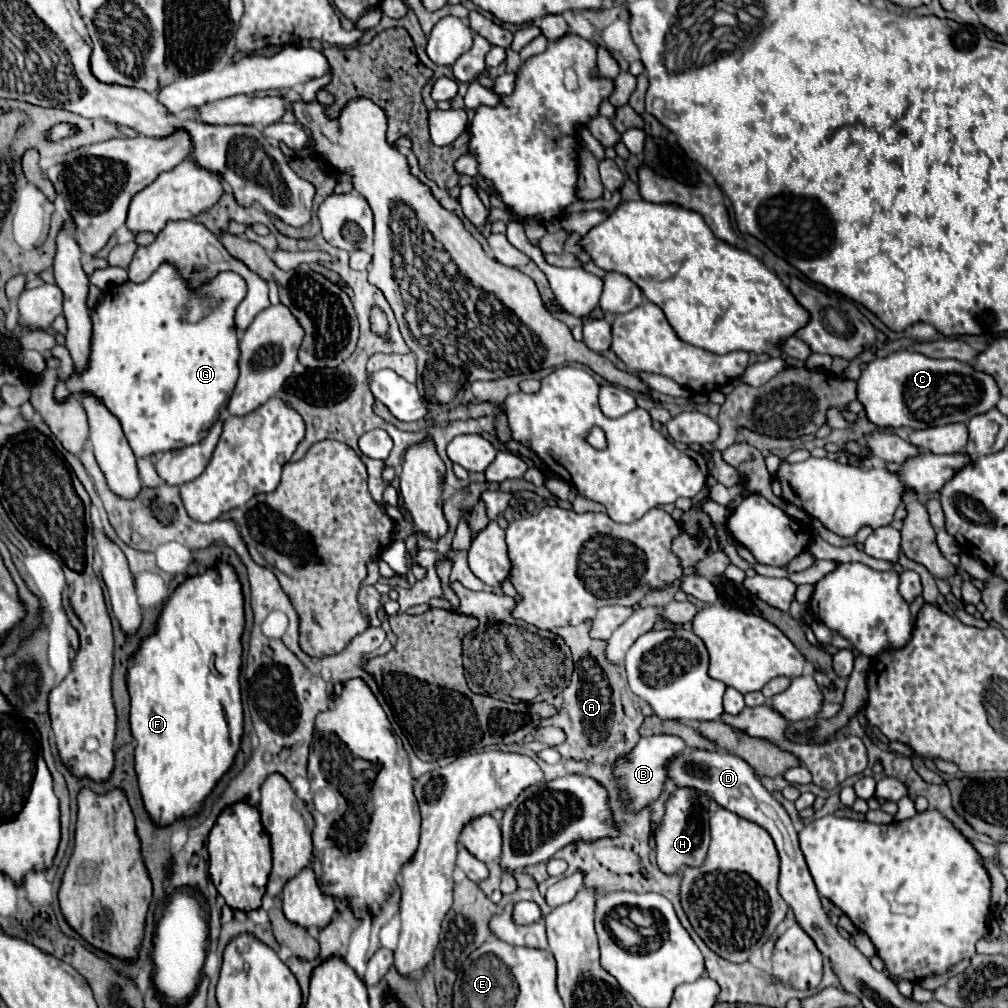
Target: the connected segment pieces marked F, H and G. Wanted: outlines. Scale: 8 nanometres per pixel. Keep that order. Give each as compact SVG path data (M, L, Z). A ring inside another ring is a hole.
M220 562L218 566L208 568L204 574L188 576L182 584L176 586L174 594L168 598L168 602L162 606L160 616L156 620L156 630L154 634L146 636L140 644L140 648L132 654L130 662L132 666L128 668L128 692L132 700L130 708L130 726L132 726L132 736L136 738L136 774L138 774L138 786L142 792L144 806L152 820L160 826L166 826L174 822L180 816L190 816L200 810L204 798L212 792L216 782L222 778L222 774L232 766L234 756L240 748L240 738L242 738L242 698L240 698L240 666L242 666L242 632L244 632L244 596L242 596L242 584L238 580L238 574L234 566L228 562ZM216 656L216 670L218 676L210 670L210 658Z
M674 788L666 800L662 822L654 828L652 838L656 842L656 862L666 874L680 874L686 866L700 866L708 852L710 828L708 810L712 798L694 788Z
M164 262L146 282L140 284L124 282L120 286L110 286L102 294L102 300L92 312L94 338L92 338L90 366L86 372L74 374L66 382L60 380L60 384L56 384L56 400L64 400L70 392L80 394L82 390L90 390L92 394L100 396L102 402L108 406L108 410L112 410L112 414L122 422L124 434L136 458L184 448L204 440L212 424L220 420L220 414L226 408L238 380L240 348L238 348L238 330L234 324L234 312L246 296L246 282L236 272L220 272L214 284L216 284L216 296L222 300L222 304L204 290L190 290L184 306L186 308L186 314L182 318L184 322L180 320L184 304L182 296L184 278L180 276L178 268L172 266L170 262Z

